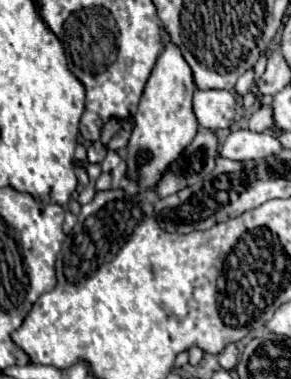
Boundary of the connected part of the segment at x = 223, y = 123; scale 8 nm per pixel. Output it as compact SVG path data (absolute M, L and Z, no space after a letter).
M195 90L193 112L203 128L229 128L235 116L235 98L227 90Z

